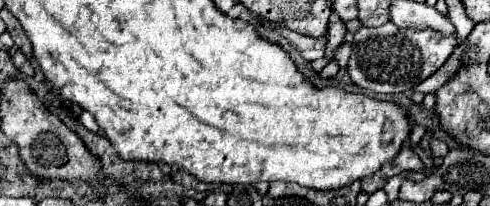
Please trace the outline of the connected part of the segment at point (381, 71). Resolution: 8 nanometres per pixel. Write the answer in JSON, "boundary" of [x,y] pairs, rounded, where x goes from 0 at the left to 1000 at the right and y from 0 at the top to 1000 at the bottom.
{"boundary":[[[796,102],[776,131],[739,121],[722,160],[710,354],[714,354],[714,383],[739,432],[755,432],[763,451],[837,461],[837,432],[845,432],[845,413],[878,374],[914,296],[931,218],[935,218],[931,180],[910,180],[886,141],[861,141],[861,150],[816,141]]]}

